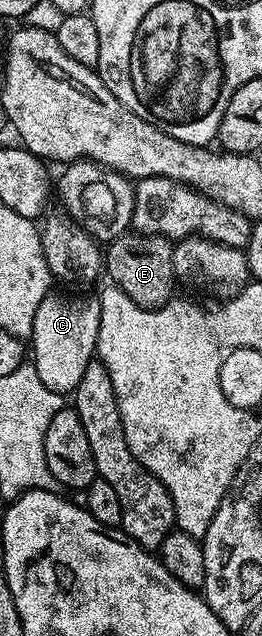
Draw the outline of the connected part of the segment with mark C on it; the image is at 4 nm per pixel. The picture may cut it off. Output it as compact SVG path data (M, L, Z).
M49 293L41 301L40 307L34 313L34 321L31 324L29 345L33 347L32 364L35 366L38 378L54 393L67 395L73 393L77 384L81 381L88 364L94 360L97 353L97 339L100 335L102 300L89 295L55 295Z

